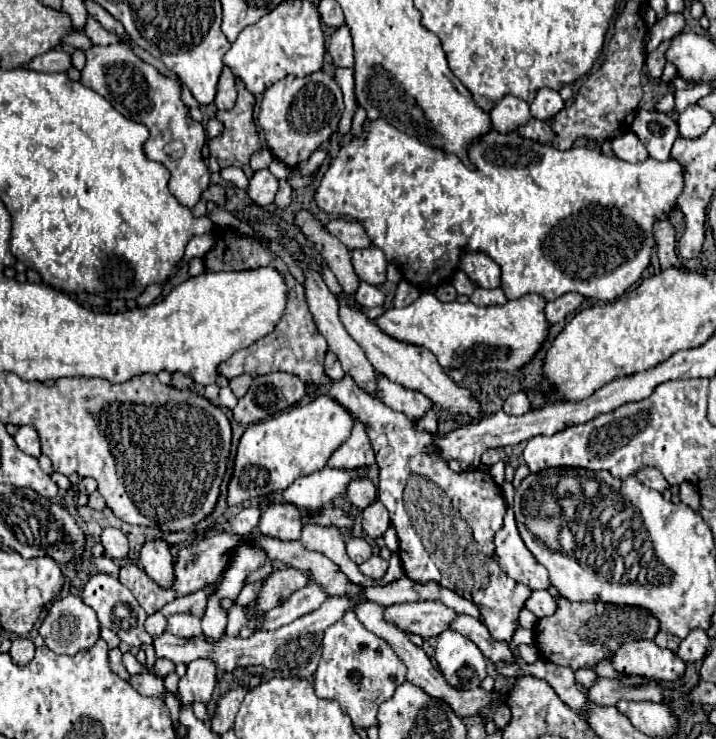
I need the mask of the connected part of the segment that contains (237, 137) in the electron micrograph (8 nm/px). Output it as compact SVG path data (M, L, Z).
M238 79L238 101L236 101L236 105L232 109L228 109L228 111L218 111L216 113L216 119L222 121L224 131L218 137L214 137L212 141L208 141L210 155L214 155L218 159L220 167L240 167L246 173L246 177L252 177L252 169L248 165L250 155L262 147L260 139L258 139L258 129L254 125L252 113L254 113L254 95Z

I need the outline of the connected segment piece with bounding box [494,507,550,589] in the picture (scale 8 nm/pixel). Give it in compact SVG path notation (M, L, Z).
M508 507L502 529L494 535L494 559L500 569L518 583L528 585L530 589L548 589L550 581L546 577L544 565L532 557L526 549L514 521L514 511Z

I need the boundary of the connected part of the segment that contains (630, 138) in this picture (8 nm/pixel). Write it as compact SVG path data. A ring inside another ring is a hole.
M628 131L620 137L614 137L612 139L612 149L620 159L630 161L630 163L638 163L638 161L644 161L648 157L648 151L646 151L644 143L632 131Z

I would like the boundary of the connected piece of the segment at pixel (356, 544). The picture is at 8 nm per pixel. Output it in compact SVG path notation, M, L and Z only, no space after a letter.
M352 537L352 539L348 541L346 549L348 549L350 559L352 559L354 563L358 563L358 565L364 563L364 561L368 561L368 559L372 557L372 547L370 547L370 543L364 541L364 539L358 539L358 537Z

